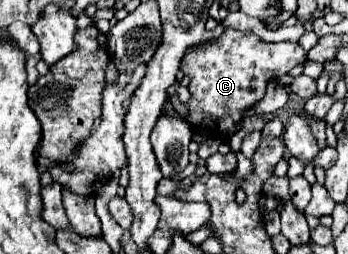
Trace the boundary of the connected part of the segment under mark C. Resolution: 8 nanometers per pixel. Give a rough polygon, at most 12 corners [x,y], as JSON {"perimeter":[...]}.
{"perimeter":[[227,28],[181,62],[191,128],[231,136],[305,60]]}

